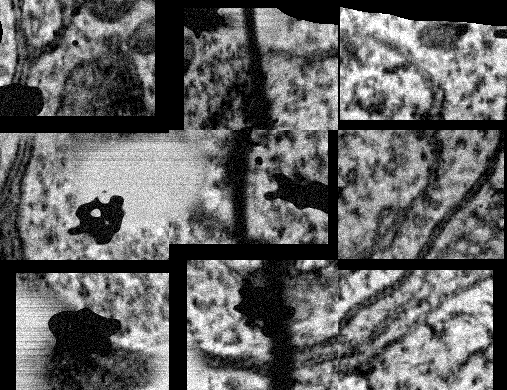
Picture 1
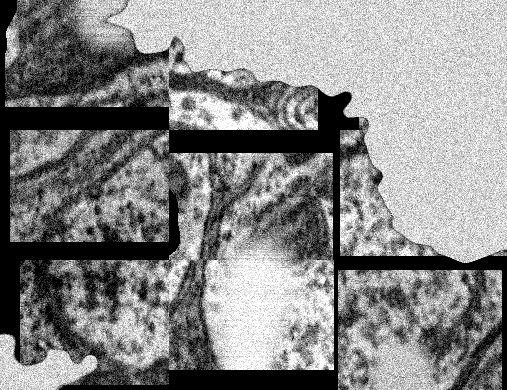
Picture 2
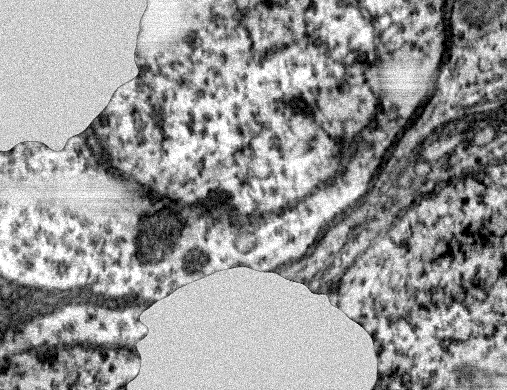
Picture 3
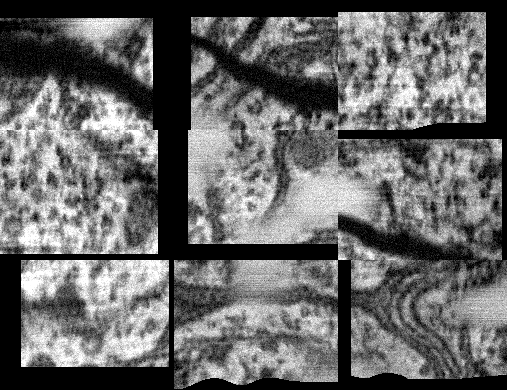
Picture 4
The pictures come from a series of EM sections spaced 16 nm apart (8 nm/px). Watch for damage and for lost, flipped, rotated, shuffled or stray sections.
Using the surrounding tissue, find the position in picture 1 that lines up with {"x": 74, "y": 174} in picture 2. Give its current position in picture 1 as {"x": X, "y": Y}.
{"x": 340, "y": 352}

